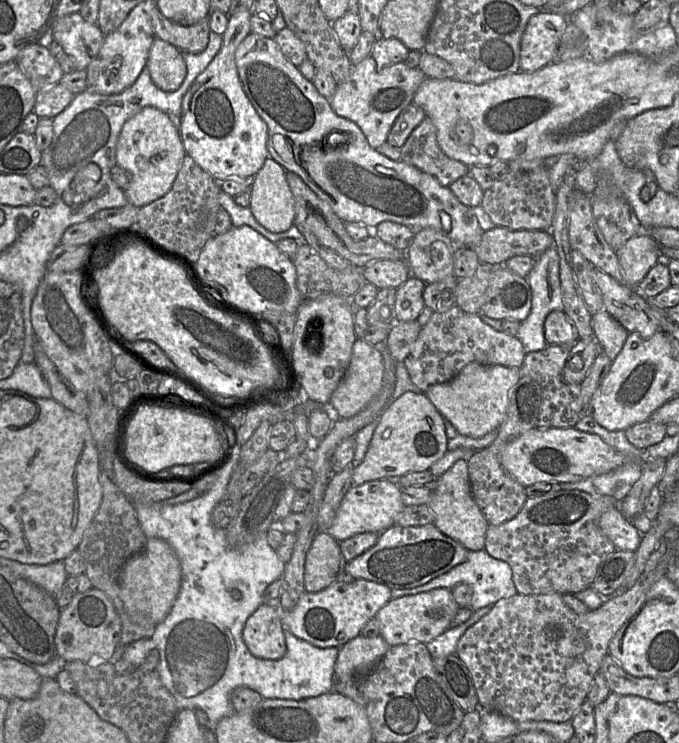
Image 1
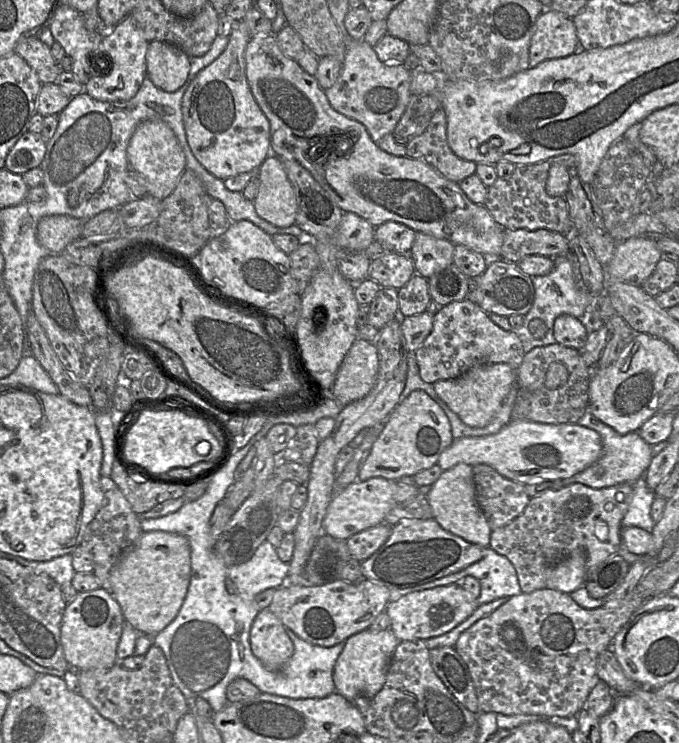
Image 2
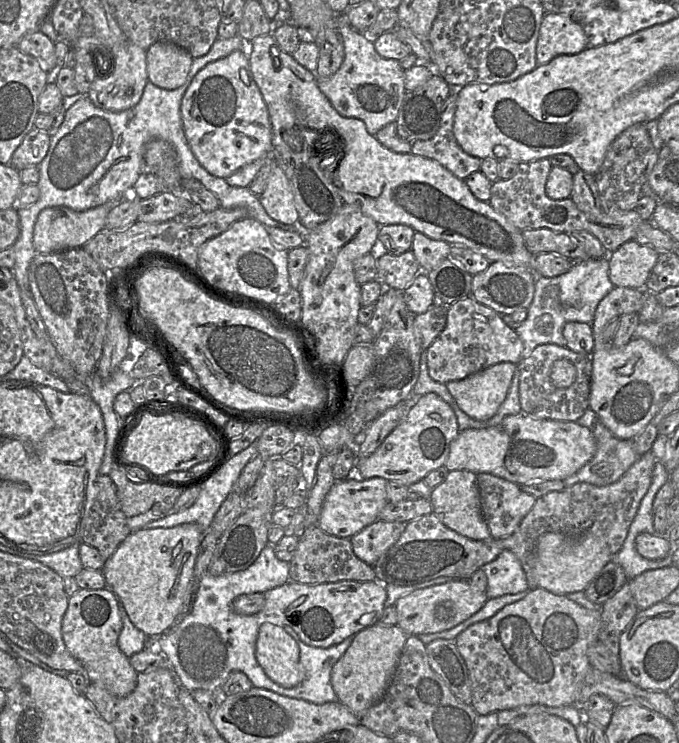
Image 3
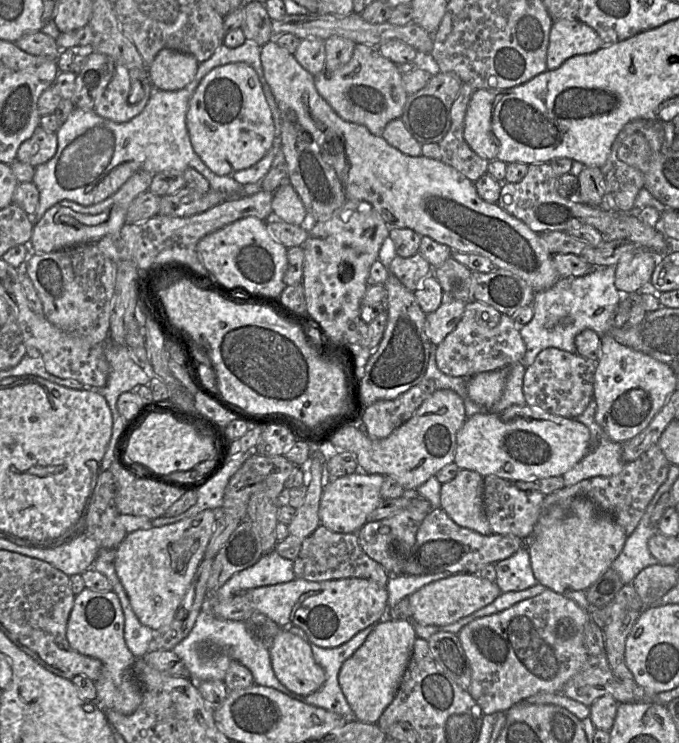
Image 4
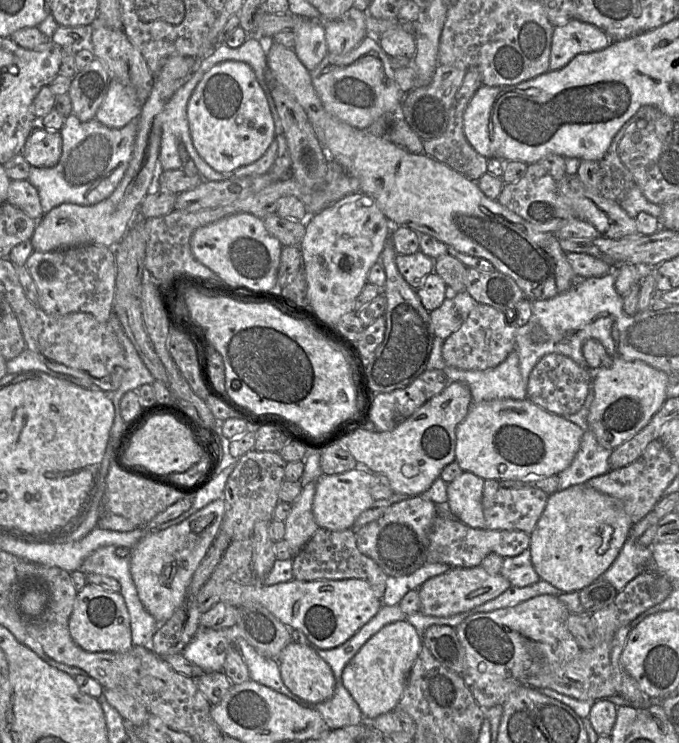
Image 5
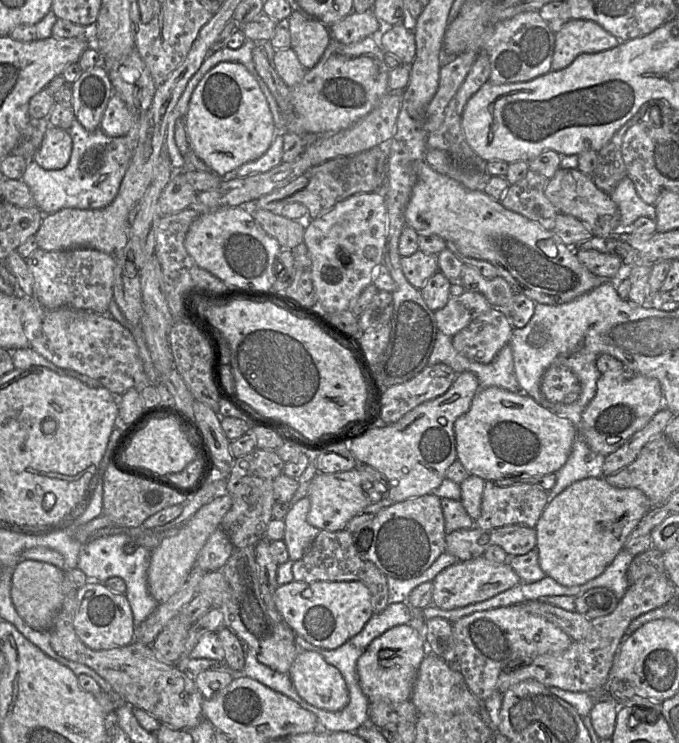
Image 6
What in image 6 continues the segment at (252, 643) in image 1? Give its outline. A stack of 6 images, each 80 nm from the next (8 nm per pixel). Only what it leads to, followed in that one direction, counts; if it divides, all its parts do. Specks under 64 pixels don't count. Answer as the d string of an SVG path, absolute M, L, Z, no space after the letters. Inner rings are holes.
M299 650L288 675L308 704L336 712L349 703L348 687L341 672L315 651Z

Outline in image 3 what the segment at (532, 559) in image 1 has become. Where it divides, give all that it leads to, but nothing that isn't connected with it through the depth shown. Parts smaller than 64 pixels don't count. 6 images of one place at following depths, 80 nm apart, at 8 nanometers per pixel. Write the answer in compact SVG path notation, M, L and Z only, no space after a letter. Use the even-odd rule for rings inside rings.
M650 450L640 455L636 462L611 484L596 486L578 482L536 498L532 509L522 519L518 528L511 535L497 540L502 549L513 552L521 562L528 589L538 587L529 566L529 559L535 553L538 538L546 532L558 532L573 538L594 535L605 541L611 554L616 555L627 537L641 500L651 485L656 462L657 460Z

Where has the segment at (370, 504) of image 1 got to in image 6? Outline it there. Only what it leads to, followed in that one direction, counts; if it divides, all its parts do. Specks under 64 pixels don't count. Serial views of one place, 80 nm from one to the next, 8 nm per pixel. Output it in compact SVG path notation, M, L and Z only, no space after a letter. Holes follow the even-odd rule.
M352 469L336 473L318 472L310 482L307 497L310 500L310 509L307 522L318 528L330 532L342 531L347 523L370 504L369 499L363 492L363 483L374 482L375 479L362 469Z

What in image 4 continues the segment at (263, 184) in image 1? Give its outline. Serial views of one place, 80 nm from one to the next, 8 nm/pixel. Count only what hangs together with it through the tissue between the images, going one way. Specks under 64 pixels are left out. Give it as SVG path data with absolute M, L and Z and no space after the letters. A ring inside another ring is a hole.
M288 181L273 192L272 214L274 218L293 225L301 225L307 218L305 206Z

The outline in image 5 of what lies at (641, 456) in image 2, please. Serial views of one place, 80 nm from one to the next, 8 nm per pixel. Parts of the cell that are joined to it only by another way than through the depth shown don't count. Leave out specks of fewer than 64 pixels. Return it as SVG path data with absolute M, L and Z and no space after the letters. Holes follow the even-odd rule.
M593 380L589 394L575 414L563 416L583 430L580 448L571 464L558 474L559 490L586 483L589 479L606 474L611 470L609 457L613 450L602 447L588 424L589 409L594 400Z

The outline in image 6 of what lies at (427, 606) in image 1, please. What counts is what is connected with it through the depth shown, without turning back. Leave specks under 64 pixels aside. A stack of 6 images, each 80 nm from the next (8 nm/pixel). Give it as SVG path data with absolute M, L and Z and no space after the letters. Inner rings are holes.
M479 556L467 561L458 561L438 573L432 581L432 604L443 610L463 608L488 600L521 583L520 577L508 562L493 563Z

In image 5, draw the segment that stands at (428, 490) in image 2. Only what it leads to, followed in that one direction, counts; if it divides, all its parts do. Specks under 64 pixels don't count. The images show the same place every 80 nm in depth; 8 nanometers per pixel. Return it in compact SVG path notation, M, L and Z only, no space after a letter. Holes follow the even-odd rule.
M464 471L447 484L447 503L452 516L472 528L485 529L482 508L484 479Z

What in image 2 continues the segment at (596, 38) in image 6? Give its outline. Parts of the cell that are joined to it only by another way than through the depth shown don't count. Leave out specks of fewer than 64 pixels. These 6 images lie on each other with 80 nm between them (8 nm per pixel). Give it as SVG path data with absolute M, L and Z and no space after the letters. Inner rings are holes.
M544 9L537 17L529 46L529 67L555 58L567 57L579 50L575 25L560 12Z

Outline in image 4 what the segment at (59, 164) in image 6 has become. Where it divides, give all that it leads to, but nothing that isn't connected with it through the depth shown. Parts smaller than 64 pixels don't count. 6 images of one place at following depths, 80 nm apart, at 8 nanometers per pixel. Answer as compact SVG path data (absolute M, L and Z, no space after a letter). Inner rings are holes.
M40 126L24 141L16 155L16 160L33 167L48 162L57 152L56 132L47 132Z

